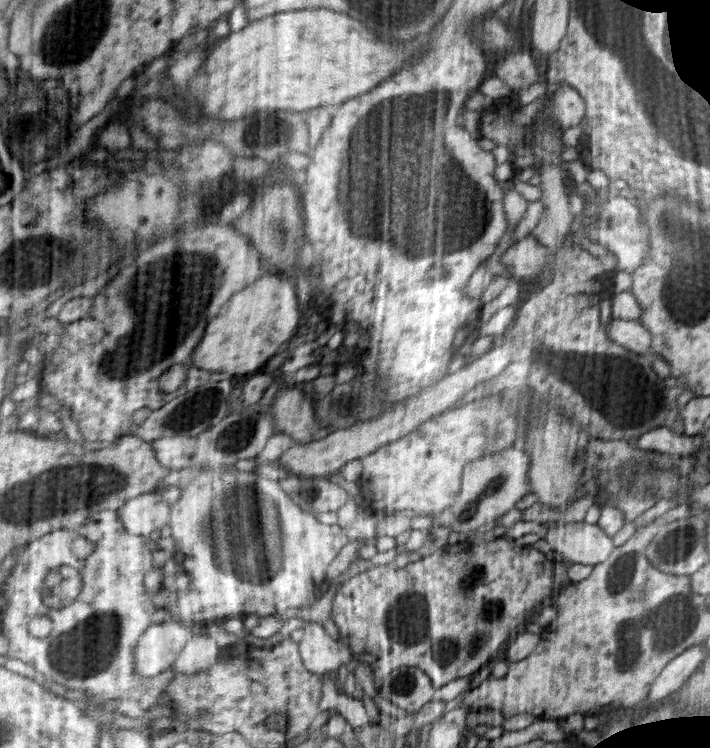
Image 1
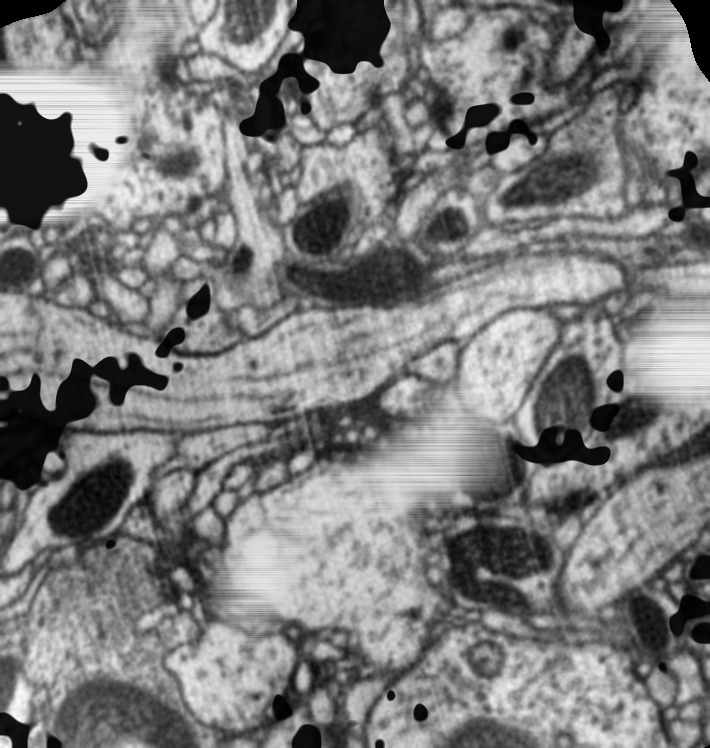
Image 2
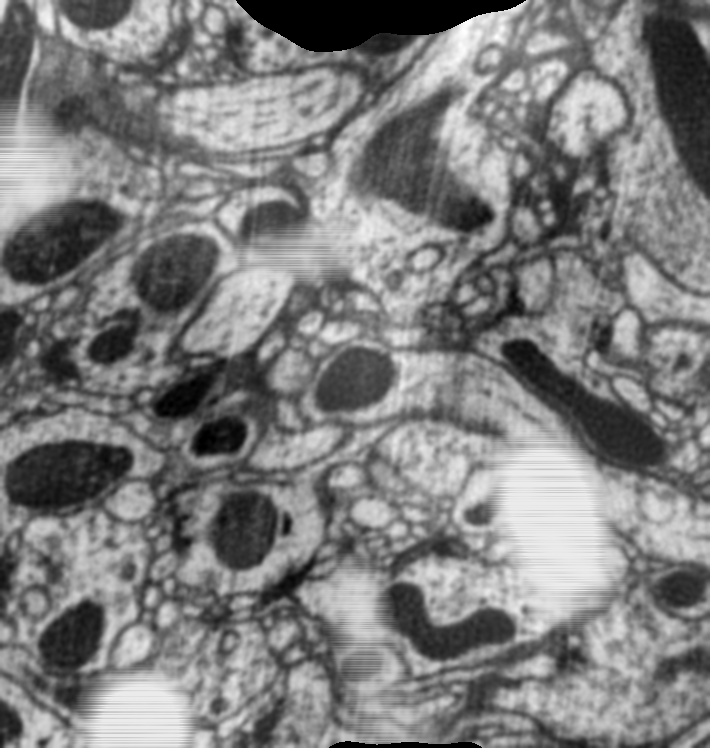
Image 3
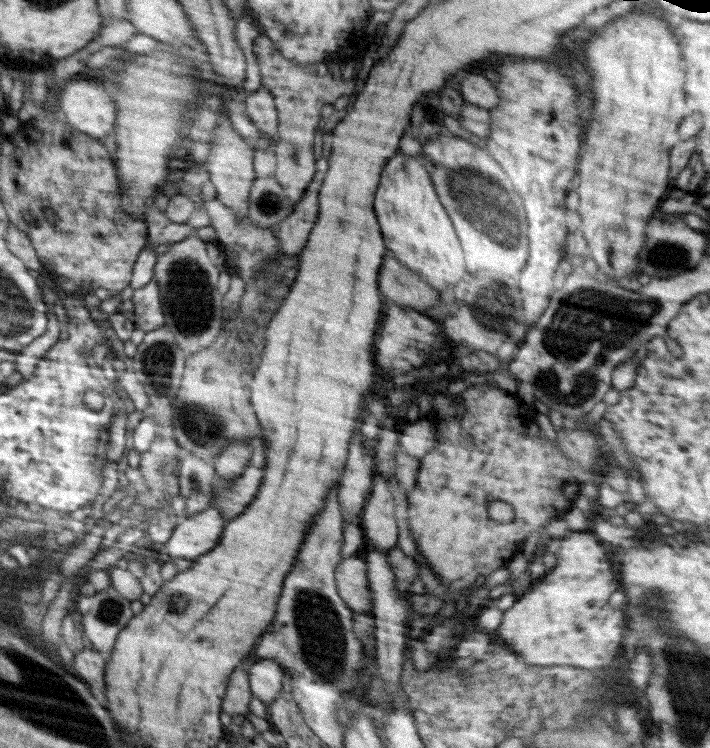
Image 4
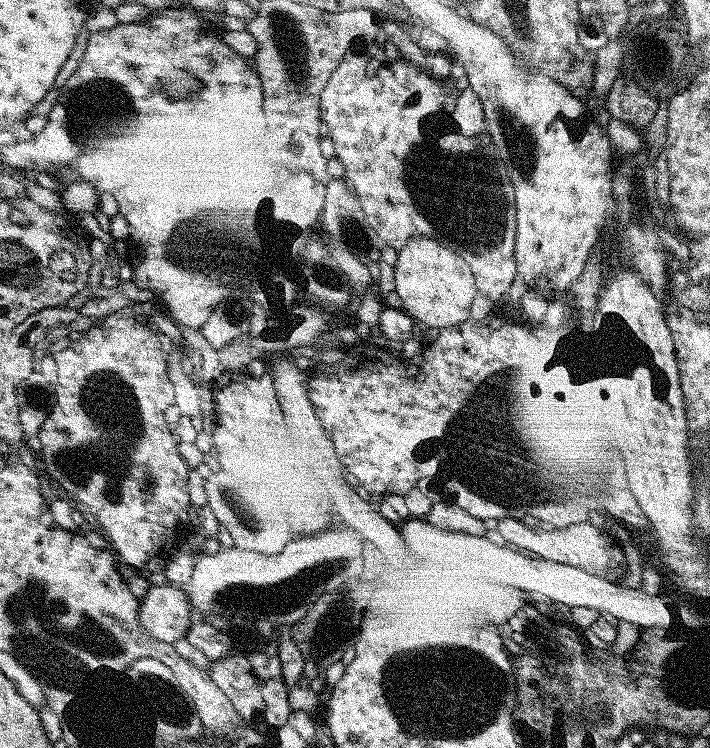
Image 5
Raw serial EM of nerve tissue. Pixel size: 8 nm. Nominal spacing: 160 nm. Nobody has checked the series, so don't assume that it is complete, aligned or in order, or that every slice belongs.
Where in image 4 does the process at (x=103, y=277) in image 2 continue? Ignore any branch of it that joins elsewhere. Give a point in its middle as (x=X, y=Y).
(x=195, y=536)

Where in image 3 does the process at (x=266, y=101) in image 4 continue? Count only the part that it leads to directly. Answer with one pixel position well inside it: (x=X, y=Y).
(x=134, y=498)

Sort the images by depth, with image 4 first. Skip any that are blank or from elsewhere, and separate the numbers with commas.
4, 2, 3, 1, 5

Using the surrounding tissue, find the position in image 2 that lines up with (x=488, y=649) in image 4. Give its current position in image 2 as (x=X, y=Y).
(x=175, y=616)

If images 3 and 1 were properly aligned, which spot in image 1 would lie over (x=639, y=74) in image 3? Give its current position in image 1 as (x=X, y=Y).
(x=600, y=76)

